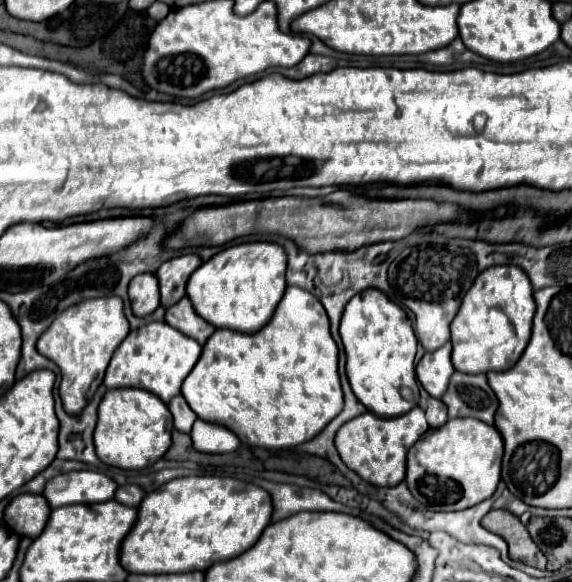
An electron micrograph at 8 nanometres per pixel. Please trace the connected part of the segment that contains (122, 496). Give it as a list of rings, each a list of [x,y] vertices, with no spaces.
[[[122,485],[116,489],[116,495],[114,495],[118,503],[130,505],[130,507],[138,507],[142,497],[144,497],[144,491],[138,485]]]

